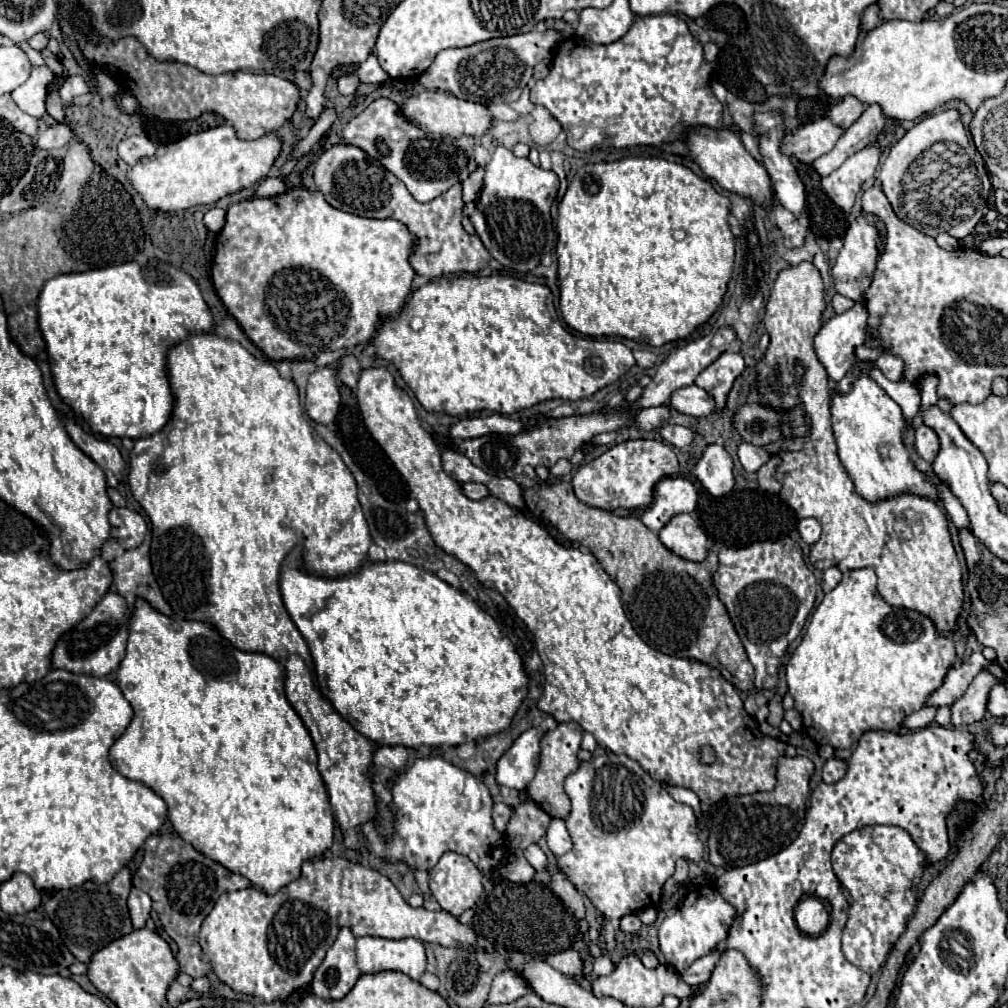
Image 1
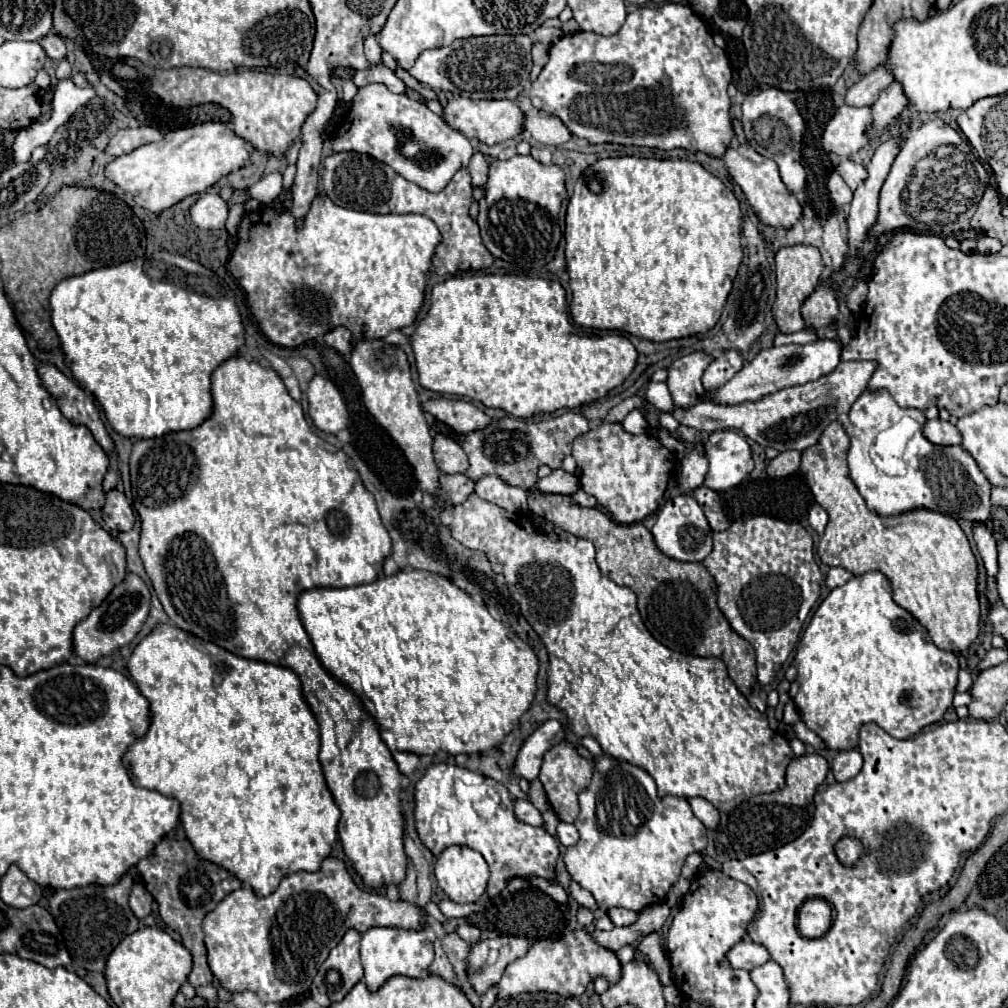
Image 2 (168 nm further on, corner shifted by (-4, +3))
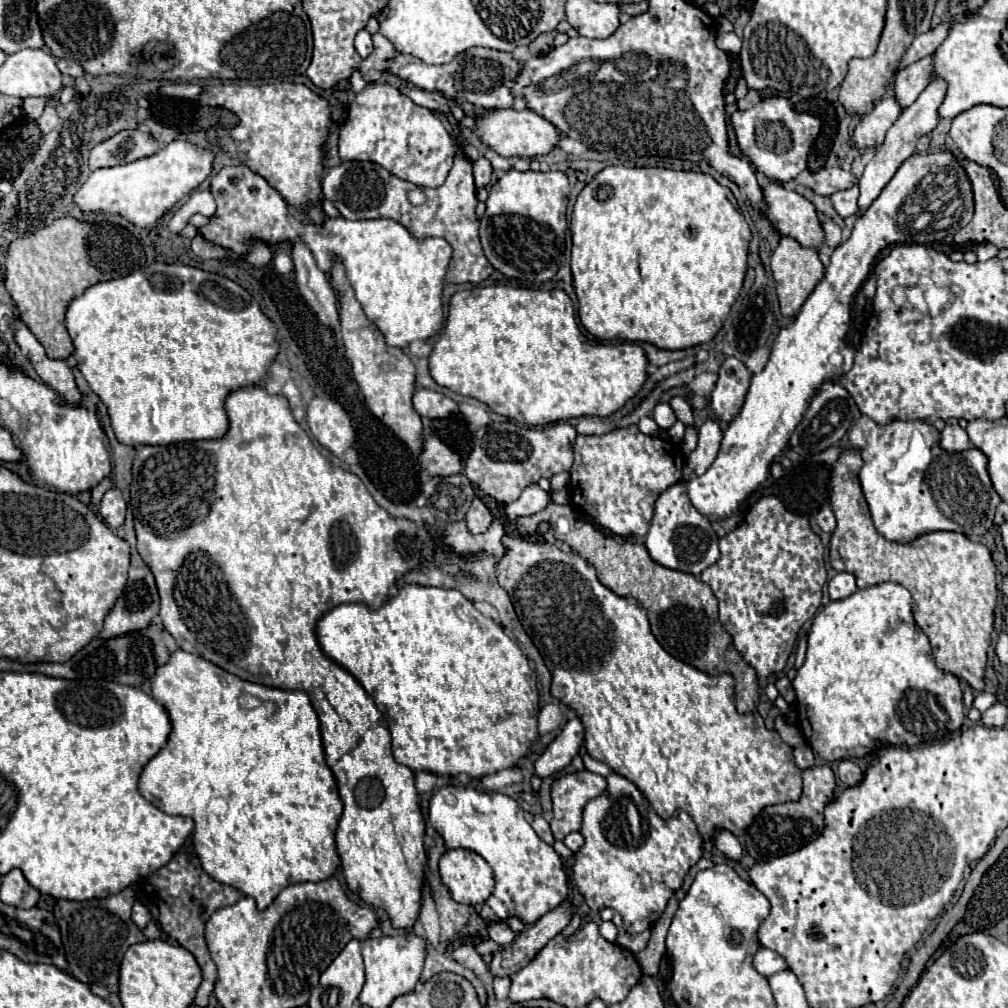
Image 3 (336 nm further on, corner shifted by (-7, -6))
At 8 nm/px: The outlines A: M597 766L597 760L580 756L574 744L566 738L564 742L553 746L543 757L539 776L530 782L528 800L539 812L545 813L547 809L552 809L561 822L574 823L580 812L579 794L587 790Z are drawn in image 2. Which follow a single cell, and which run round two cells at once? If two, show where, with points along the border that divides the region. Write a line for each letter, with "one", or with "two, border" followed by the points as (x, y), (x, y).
A: two, border (538, 776), (544, 792), (550, 808)

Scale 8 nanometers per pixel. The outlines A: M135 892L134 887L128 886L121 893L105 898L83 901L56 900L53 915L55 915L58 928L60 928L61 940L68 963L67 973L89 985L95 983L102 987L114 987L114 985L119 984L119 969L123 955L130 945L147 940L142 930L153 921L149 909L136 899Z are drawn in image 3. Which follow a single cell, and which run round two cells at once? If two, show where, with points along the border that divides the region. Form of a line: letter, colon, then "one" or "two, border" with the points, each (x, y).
A: two, border (136, 899), (131, 906), (130, 918), (141, 930)

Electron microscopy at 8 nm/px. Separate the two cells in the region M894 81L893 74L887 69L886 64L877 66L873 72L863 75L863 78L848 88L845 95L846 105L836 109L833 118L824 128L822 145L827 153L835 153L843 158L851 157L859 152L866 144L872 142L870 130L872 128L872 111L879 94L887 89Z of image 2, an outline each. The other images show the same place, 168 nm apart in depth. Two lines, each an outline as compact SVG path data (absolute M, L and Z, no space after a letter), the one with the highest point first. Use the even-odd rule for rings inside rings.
M886 64L877 66L873 72L863 75L863 78L848 88L845 103L849 106L866 106L875 103L879 94L894 81L893 74Z
M874 103L866 106L844 105L837 108L822 134L822 145L826 152L847 158L872 142L870 130L873 106Z

